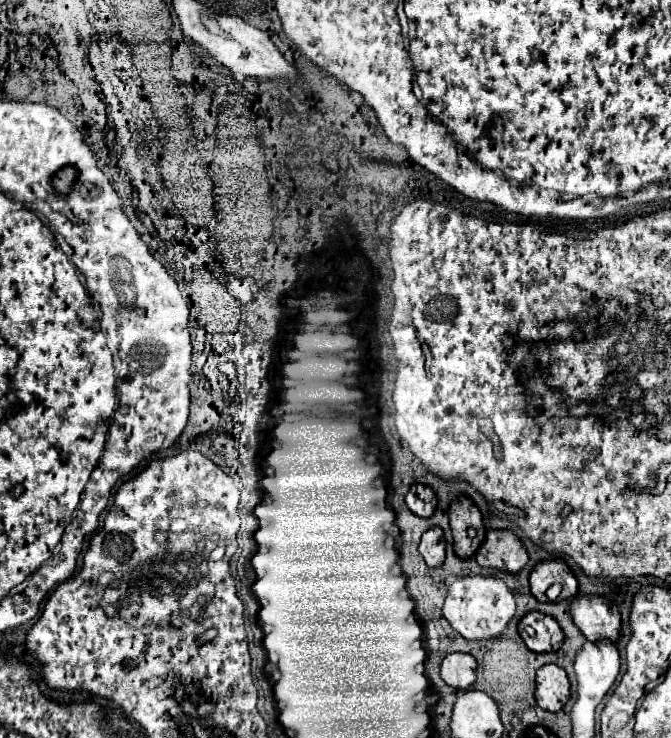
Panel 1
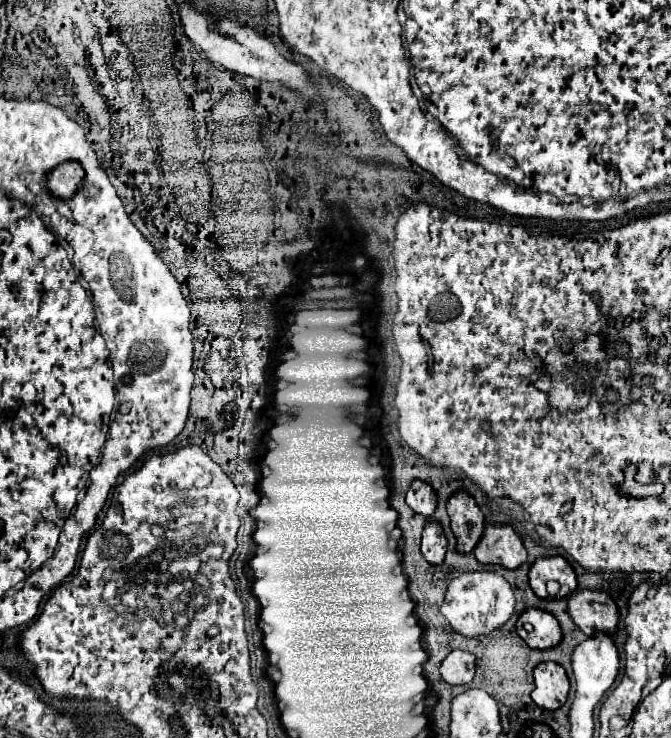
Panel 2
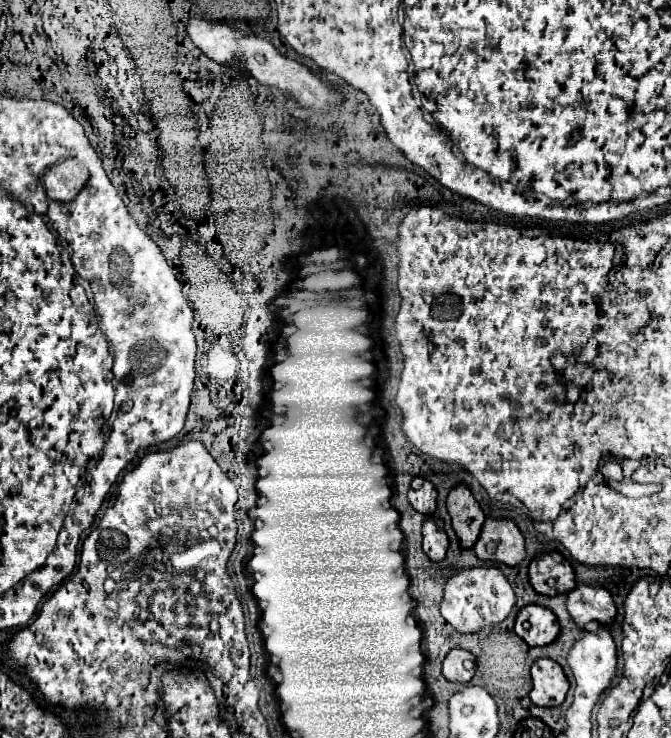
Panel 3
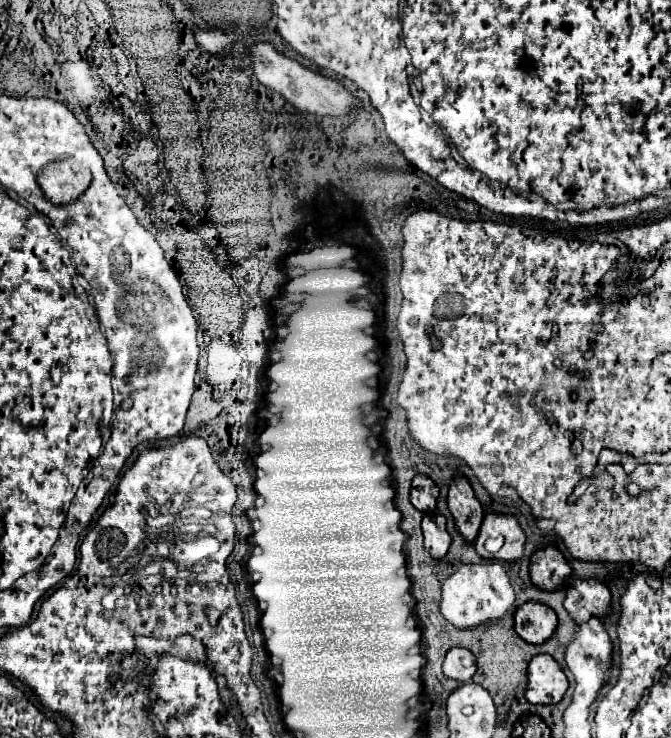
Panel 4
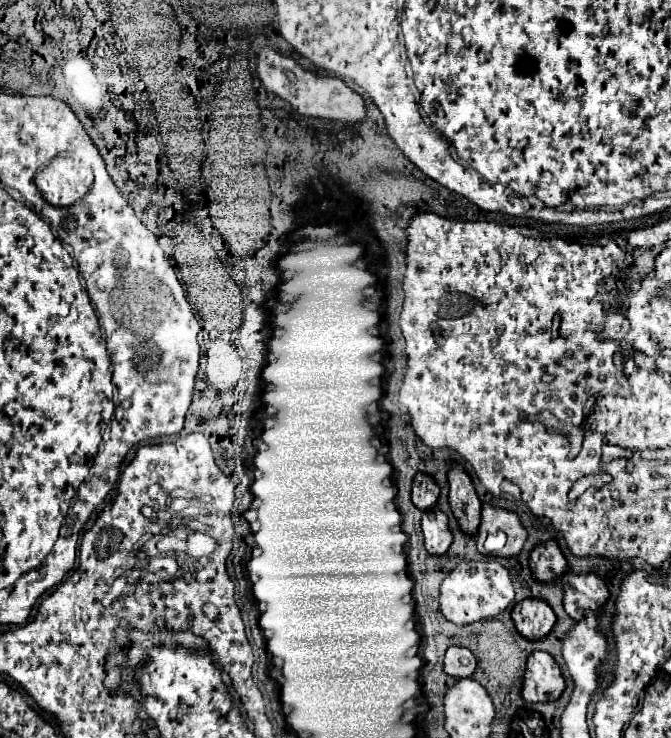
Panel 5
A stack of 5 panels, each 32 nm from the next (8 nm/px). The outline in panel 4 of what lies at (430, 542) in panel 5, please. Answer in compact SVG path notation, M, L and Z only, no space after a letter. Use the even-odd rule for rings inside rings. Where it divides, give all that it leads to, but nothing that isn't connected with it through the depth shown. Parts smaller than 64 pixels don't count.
M440 512L424 514L422 532L424 532L424 548L430 552L430 556L444 558L444 554L452 544L450 534L446 532L446 518Z

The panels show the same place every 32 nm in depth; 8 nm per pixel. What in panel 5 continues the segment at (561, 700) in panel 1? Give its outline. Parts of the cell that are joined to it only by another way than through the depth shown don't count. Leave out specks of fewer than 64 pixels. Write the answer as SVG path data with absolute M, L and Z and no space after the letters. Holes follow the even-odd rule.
M532 652L522 678L522 698L526 702L556 700L564 690L564 678L558 664L546 652Z

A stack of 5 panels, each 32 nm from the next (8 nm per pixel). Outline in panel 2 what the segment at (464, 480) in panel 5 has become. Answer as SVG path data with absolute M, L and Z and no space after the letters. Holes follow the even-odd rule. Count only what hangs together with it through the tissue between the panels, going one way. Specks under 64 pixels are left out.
M458 490L450 496L448 500L448 516L452 520L452 532L458 538L458 552L472 552L474 546L478 544L478 540L482 538L482 530L484 530L484 514L478 508L476 500L466 492L466 490Z

